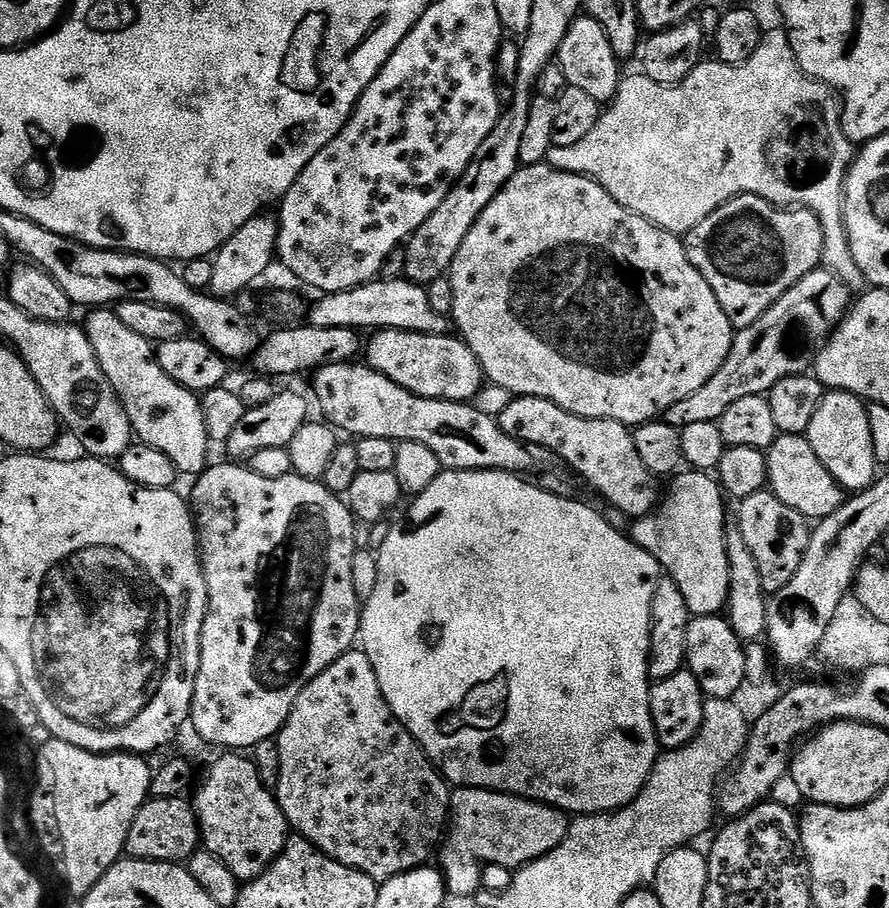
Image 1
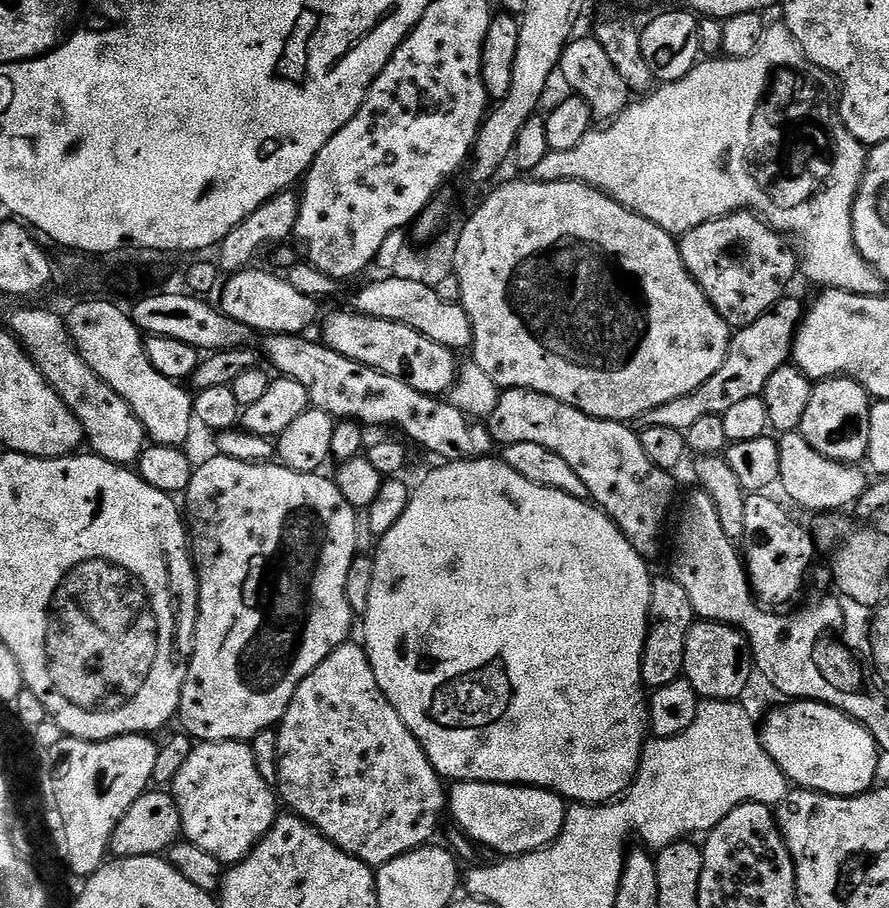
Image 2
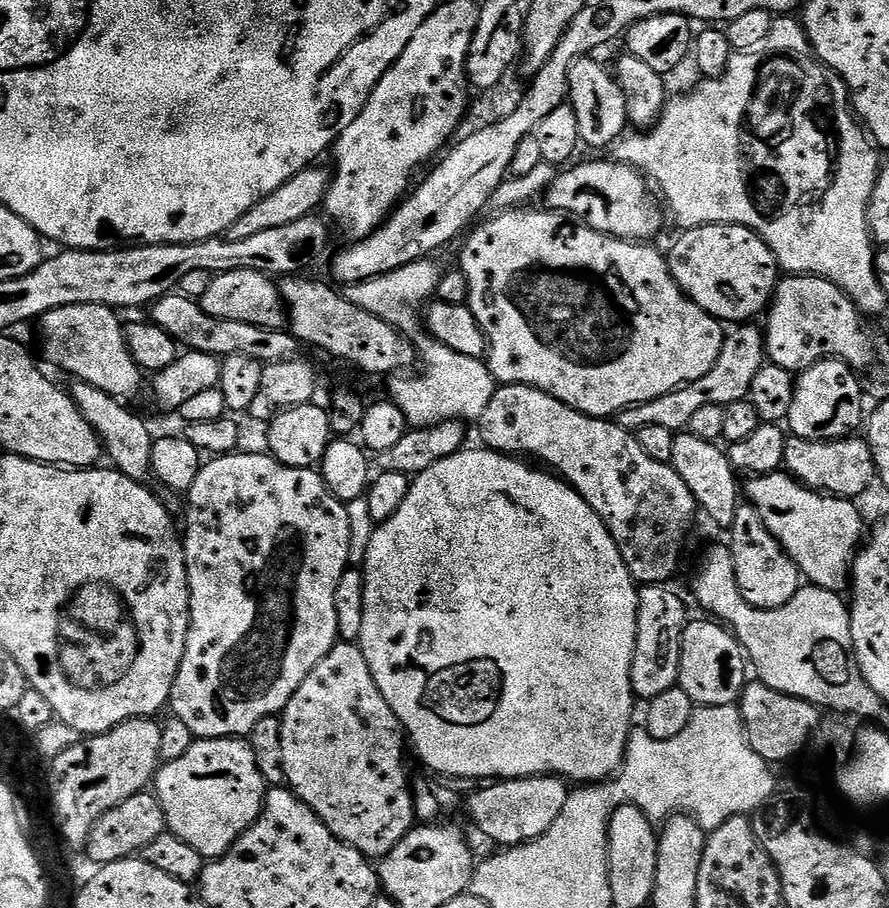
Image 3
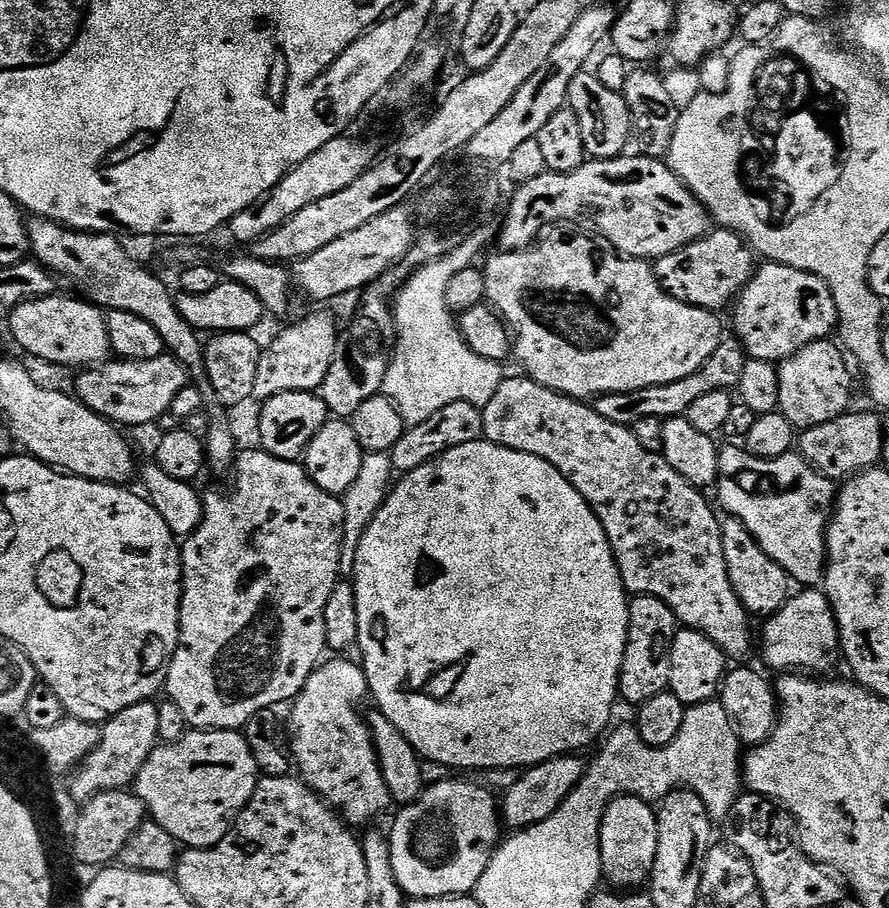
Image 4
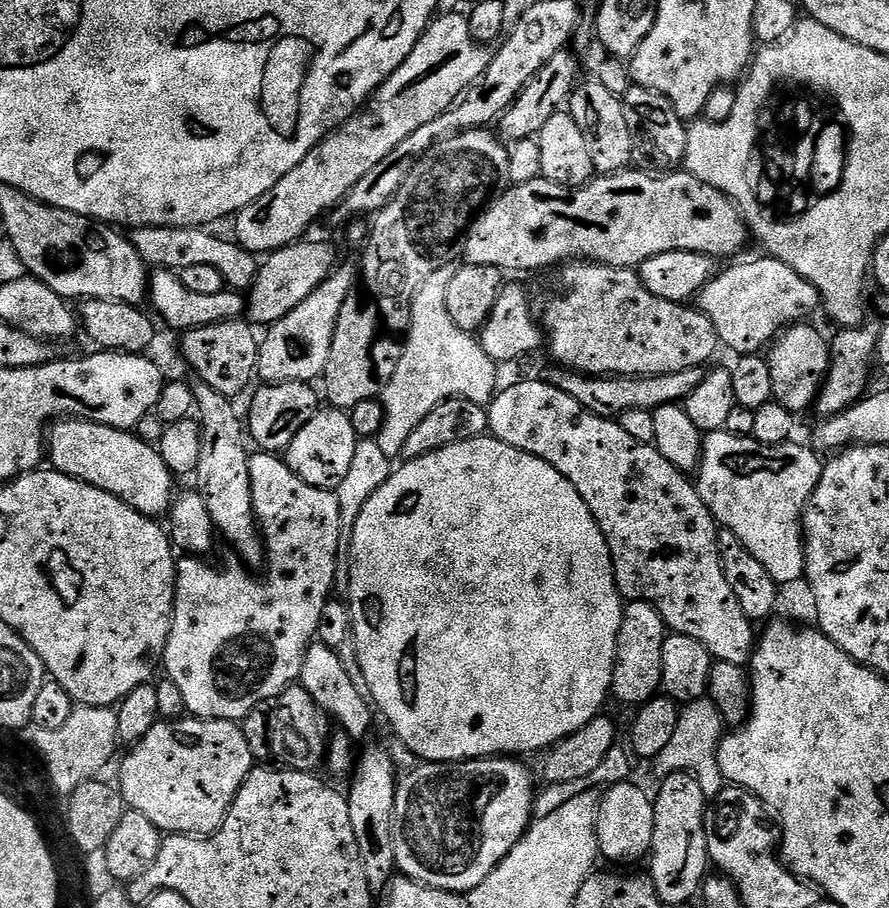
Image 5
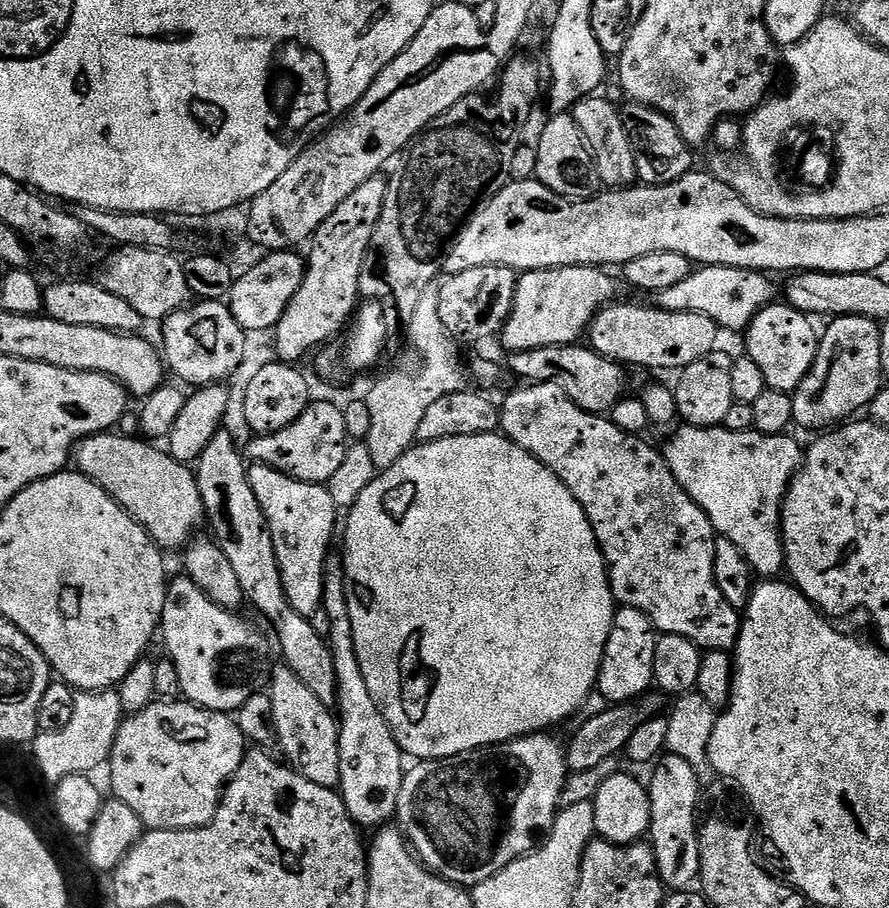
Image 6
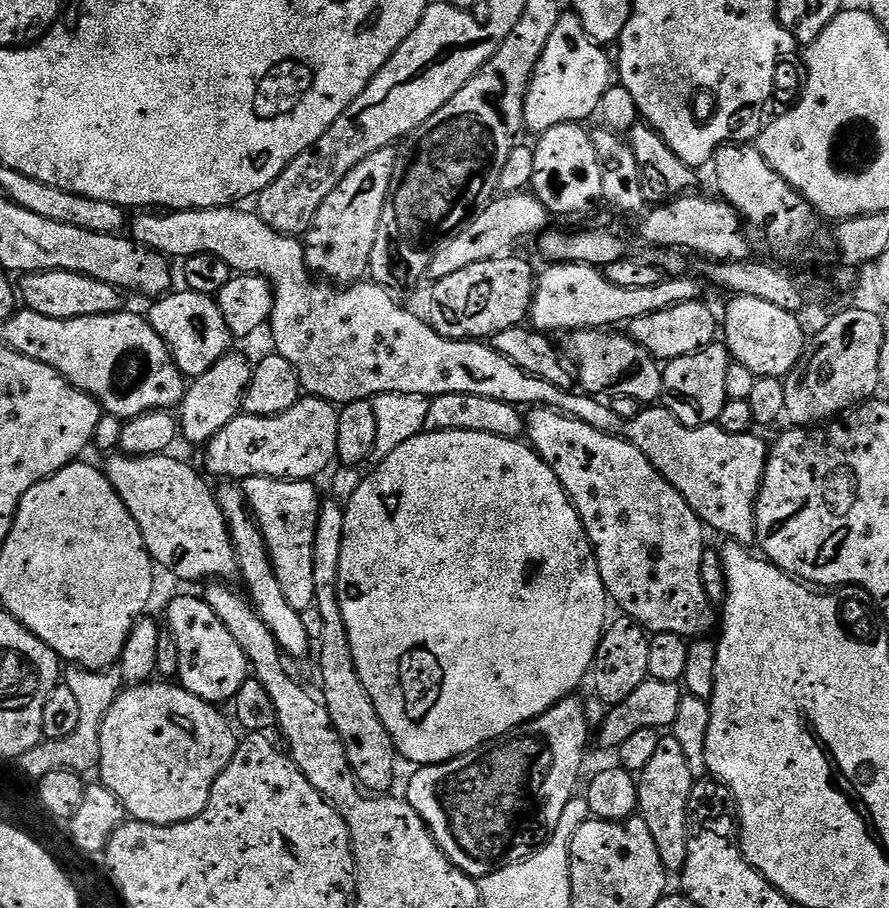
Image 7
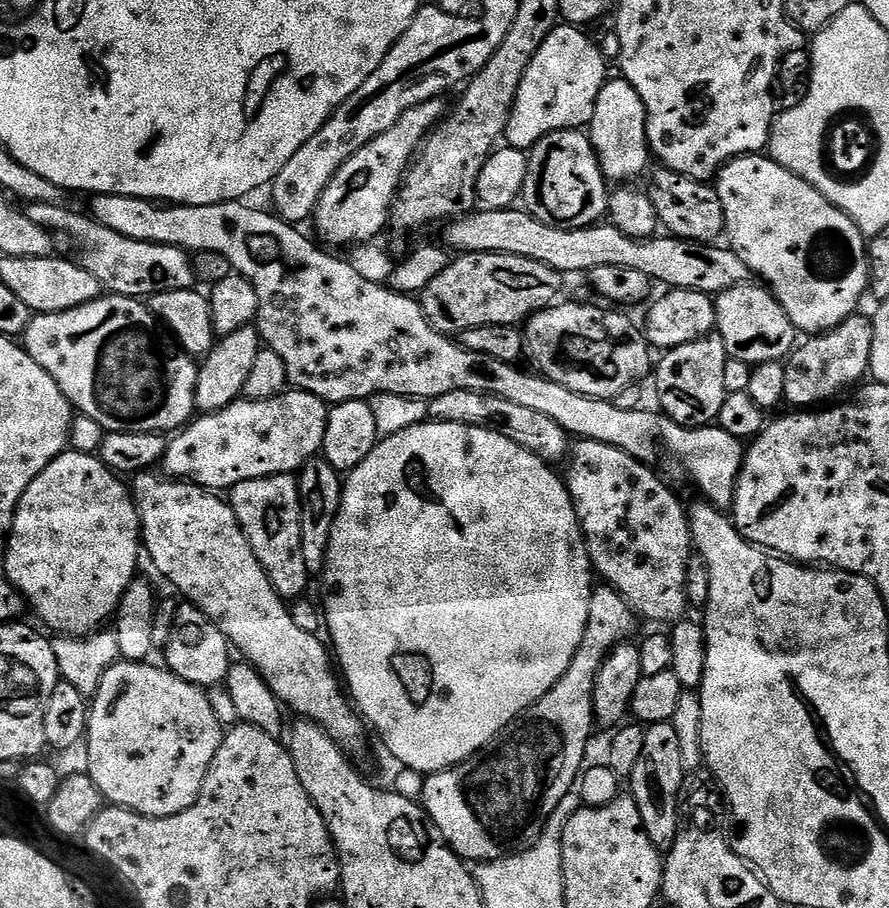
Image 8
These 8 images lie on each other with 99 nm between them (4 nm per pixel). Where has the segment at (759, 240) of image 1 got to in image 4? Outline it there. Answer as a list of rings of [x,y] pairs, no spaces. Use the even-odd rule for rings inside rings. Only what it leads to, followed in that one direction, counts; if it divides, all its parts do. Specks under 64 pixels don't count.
[[[712,230],[701,240],[658,257],[654,261],[654,271],[662,290],[678,302],[686,302],[695,308],[721,310],[727,309],[752,281],[752,259],[754,253],[739,232]]]

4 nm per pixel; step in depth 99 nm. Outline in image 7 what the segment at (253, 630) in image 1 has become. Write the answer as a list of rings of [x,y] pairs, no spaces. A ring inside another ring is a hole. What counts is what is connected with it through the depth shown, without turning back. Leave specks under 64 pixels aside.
[[[251,476],[242,482],[245,496],[252,506],[252,515],[259,524],[272,558],[272,565],[278,574],[278,582],[290,586],[294,610],[311,608],[316,603],[314,594],[314,530],[318,522],[322,496],[316,493],[317,485],[310,480],[286,480],[274,476]],[[199,595],[176,596],[168,604],[167,631],[171,632],[174,642],[178,642],[178,683],[190,694],[217,706],[223,700],[235,701],[242,682],[250,678],[248,655],[234,642],[230,630],[206,606]]]

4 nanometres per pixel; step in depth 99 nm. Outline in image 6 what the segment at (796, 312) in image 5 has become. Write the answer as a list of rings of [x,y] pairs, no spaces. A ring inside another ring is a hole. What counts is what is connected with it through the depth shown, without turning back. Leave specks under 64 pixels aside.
[[[726,266],[697,267],[686,279],[667,290],[655,293],[655,307],[667,312],[702,314],[716,323],[717,329],[743,333],[750,321],[768,304],[773,303],[772,284],[763,272],[751,272],[749,268]]]

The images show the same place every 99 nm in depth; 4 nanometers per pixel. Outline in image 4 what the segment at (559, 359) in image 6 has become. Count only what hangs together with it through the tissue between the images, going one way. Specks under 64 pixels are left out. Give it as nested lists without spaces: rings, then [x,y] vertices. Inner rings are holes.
[[[735,338],[721,339],[718,350],[702,362],[702,366],[694,374],[686,378],[678,378],[678,382],[666,382],[662,386],[646,386],[646,390],[630,390],[629,392],[611,392],[605,396],[595,397],[594,407],[606,422],[614,422],[625,426],[635,426],[642,418],[658,418],[666,421],[675,416],[685,415],[690,406],[694,406],[697,398],[710,394],[713,390],[739,389],[742,370],[746,370],[749,355],[740,341]]]

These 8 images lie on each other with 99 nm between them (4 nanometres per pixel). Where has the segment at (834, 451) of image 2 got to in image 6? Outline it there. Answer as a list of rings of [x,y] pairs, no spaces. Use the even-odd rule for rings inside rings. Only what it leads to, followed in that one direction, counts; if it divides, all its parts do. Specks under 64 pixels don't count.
[[[773,302],[764,307],[748,324],[742,336],[748,347],[745,348],[746,355],[754,358],[754,363],[762,369],[762,374],[766,374],[766,382],[770,388],[792,394],[806,378],[815,363],[820,344],[818,328],[816,332],[811,322],[813,323],[805,313],[792,308],[787,302]]]

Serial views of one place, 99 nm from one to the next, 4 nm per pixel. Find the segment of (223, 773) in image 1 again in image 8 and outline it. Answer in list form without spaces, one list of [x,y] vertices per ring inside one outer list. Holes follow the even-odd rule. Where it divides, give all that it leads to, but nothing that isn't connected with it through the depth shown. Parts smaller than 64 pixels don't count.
[[[121,659],[106,674],[102,674],[102,682],[98,686],[95,696],[91,697],[88,709],[88,731],[86,733],[86,745],[88,744],[88,765],[86,771],[89,778],[98,786],[105,801],[117,808],[125,808],[131,812],[137,812],[140,816],[153,816],[154,818],[166,818],[174,814],[182,814],[198,798],[202,790],[202,782],[206,782],[206,774],[210,770],[210,762],[214,762],[214,754],[218,754],[218,746],[222,739],[222,727],[212,704],[208,701],[209,693],[203,688],[197,688],[195,684],[178,678],[167,667],[152,664],[153,662],[141,662],[138,660]]]

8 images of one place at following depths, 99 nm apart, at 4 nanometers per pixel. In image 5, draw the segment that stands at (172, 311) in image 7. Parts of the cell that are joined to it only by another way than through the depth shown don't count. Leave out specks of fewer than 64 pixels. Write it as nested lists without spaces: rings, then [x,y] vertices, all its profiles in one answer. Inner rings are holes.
[[[243,319],[227,320],[221,324],[210,324],[201,328],[191,328],[189,332],[183,333],[180,348],[184,351],[184,360],[193,368],[195,379],[202,382],[210,382],[218,394],[226,394],[229,398],[236,396],[243,388],[253,383],[258,372],[258,361],[260,359],[260,340],[256,336],[257,329],[251,323]]]

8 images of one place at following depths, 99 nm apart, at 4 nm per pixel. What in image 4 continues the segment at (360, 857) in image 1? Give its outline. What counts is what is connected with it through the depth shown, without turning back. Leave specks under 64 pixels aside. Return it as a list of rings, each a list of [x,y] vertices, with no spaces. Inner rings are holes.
[[[348,658],[325,659],[291,705],[290,752],[299,779],[335,809],[345,825],[357,826],[378,819],[394,801],[380,769],[365,713],[360,713],[360,703],[369,695],[368,679],[355,659],[344,659]]]

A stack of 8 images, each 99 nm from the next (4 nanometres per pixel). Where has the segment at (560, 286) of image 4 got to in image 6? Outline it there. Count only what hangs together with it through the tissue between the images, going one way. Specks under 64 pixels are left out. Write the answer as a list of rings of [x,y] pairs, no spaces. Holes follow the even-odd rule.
[[[613,302],[603,308],[592,319],[590,329],[590,347],[598,354],[617,360],[619,364],[679,370],[717,347],[716,323],[702,314],[667,312],[655,306],[647,308],[644,304],[620,303]]]

